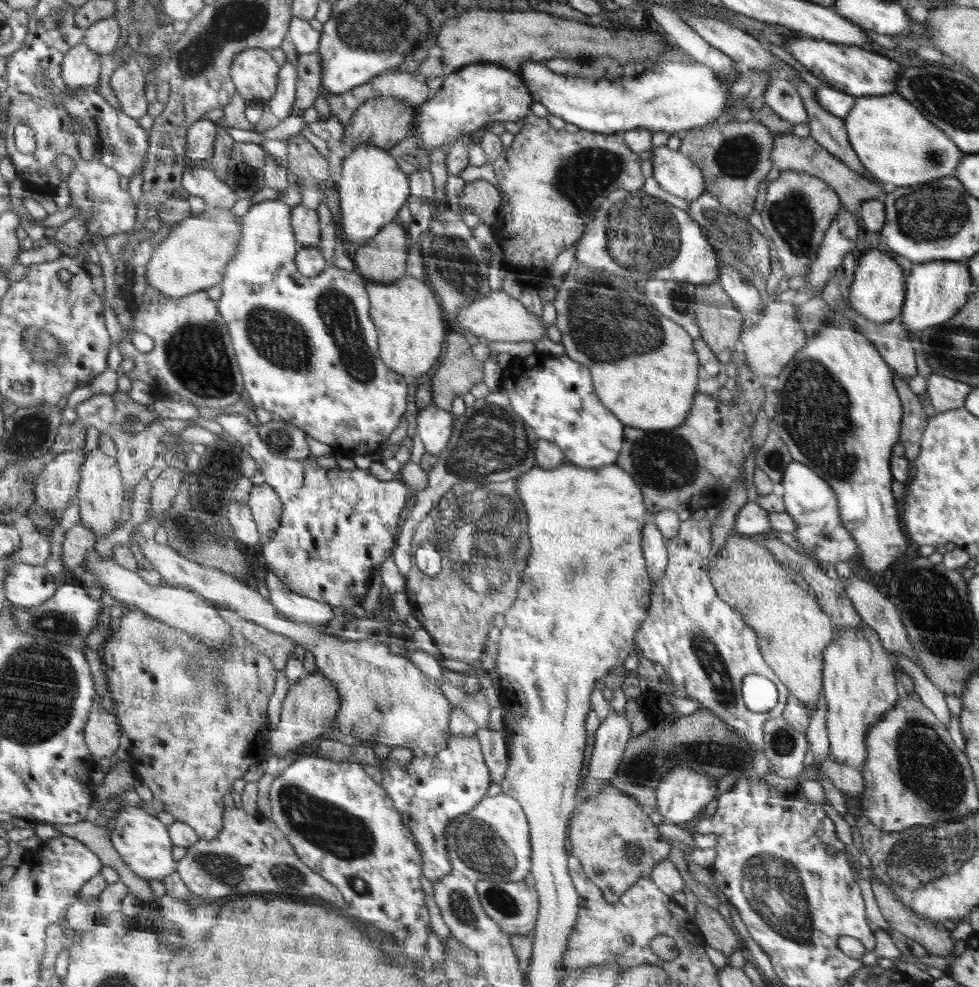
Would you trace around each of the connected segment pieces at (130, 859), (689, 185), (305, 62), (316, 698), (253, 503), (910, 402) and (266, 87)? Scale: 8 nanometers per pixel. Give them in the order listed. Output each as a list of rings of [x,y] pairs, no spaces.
[[[122,805],[111,838],[118,852],[122,854],[125,864],[128,864],[141,878],[146,878],[150,882],[152,880],[164,882],[170,874],[178,872],[179,862],[174,856],[175,845],[169,826],[141,807]]]
[[[662,146],[654,150],[651,162],[654,180],[666,192],[686,201],[696,200],[705,192],[704,172],[688,155]]]
[[[317,51],[299,53],[296,68],[298,81],[291,115],[302,118],[304,112],[312,107],[316,99],[322,95],[320,54]]]
[[[316,669],[312,674],[289,686],[289,691],[281,707],[280,722],[276,729],[269,732],[270,750],[274,756],[285,758],[288,752],[294,752],[300,748],[304,742],[318,738],[322,732],[332,728],[332,722],[336,718],[336,712],[340,712],[340,696],[336,688],[336,683],[324,674],[320,674]]]
[[[269,484],[254,485],[246,505],[250,507],[253,520],[260,532],[260,543],[268,542],[277,529],[281,528],[284,503],[280,495]]]
[[[894,374],[894,386],[900,394],[902,401],[902,424],[900,424],[900,438],[898,438],[897,451],[909,460],[914,460],[920,454],[920,440],[922,432],[928,424],[929,416],[926,415],[917,395],[908,387],[902,376]]]
[[[248,48],[238,52],[232,68],[237,93],[246,101],[246,106],[257,101],[268,102],[276,96],[280,70],[269,51]]]

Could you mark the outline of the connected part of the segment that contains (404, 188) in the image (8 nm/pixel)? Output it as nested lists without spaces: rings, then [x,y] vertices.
[[[364,142],[359,148],[347,154],[342,162],[341,175],[338,181],[340,212],[342,213],[341,229],[344,230],[343,237],[346,246],[353,251],[376,237],[388,222],[392,223],[392,220],[398,216],[398,210],[404,206],[408,198],[408,182],[406,182],[406,174],[400,170],[400,166],[386,151]]]

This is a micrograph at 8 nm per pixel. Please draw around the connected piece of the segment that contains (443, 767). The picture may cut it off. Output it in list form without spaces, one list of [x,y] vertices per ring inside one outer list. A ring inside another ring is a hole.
[[[476,735],[450,736],[449,744],[446,745],[446,748],[433,757],[418,758],[413,756],[403,765],[400,763],[394,763],[392,759],[382,758],[382,760],[380,760],[379,769],[380,772],[382,772],[382,786],[385,787],[389,793],[389,797],[396,803],[397,809],[401,811],[401,817],[404,819],[405,824],[410,827],[411,834],[414,836],[414,839],[417,840],[418,846],[421,847],[422,858],[424,858],[424,861],[422,862],[422,872],[426,875],[426,878],[428,878],[430,882],[436,882],[436,880],[444,878],[446,874],[450,874],[450,872],[452,872],[453,867],[453,863],[450,862],[449,857],[448,840],[445,836],[450,821],[454,821],[454,818],[460,817],[462,814],[469,813],[470,810],[476,806],[476,804],[480,804],[481,800],[484,798],[484,794],[486,794],[486,790],[488,790],[488,784],[490,784],[490,782],[488,782],[488,767],[484,764],[484,758],[482,758],[482,754],[480,754],[480,744],[478,744],[478,738],[476,738]]]

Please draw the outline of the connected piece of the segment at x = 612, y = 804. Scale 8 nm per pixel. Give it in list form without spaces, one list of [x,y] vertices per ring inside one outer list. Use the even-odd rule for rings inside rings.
[[[608,786],[586,803],[578,803],[570,821],[569,840],[570,850],[578,857],[585,874],[598,882],[601,890],[610,890],[618,896],[633,888],[642,877],[650,876],[658,860],[679,846],[678,841],[668,840],[658,832],[634,797]]]

